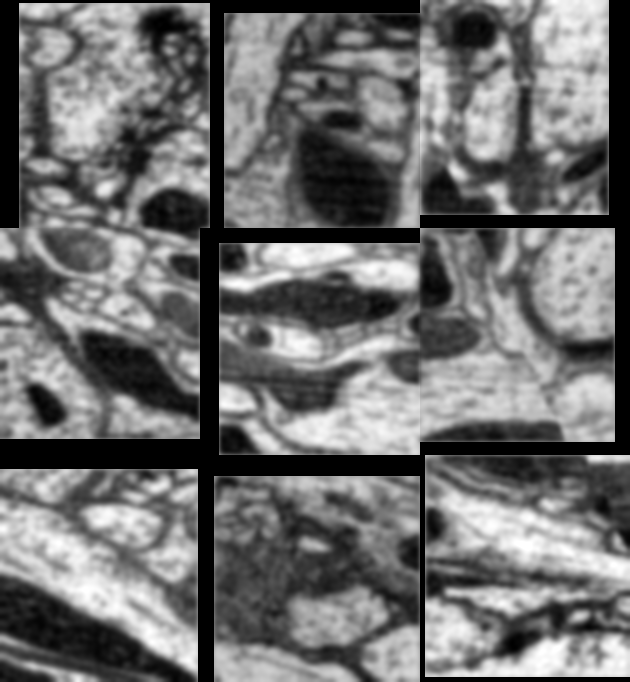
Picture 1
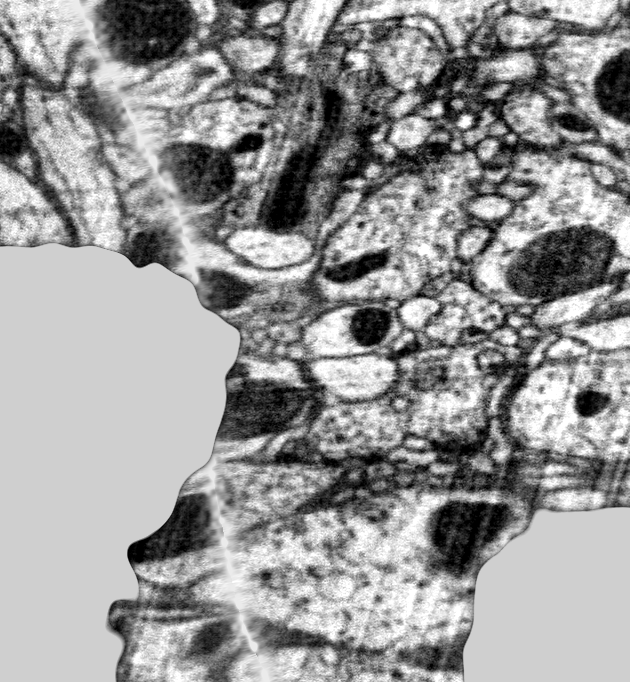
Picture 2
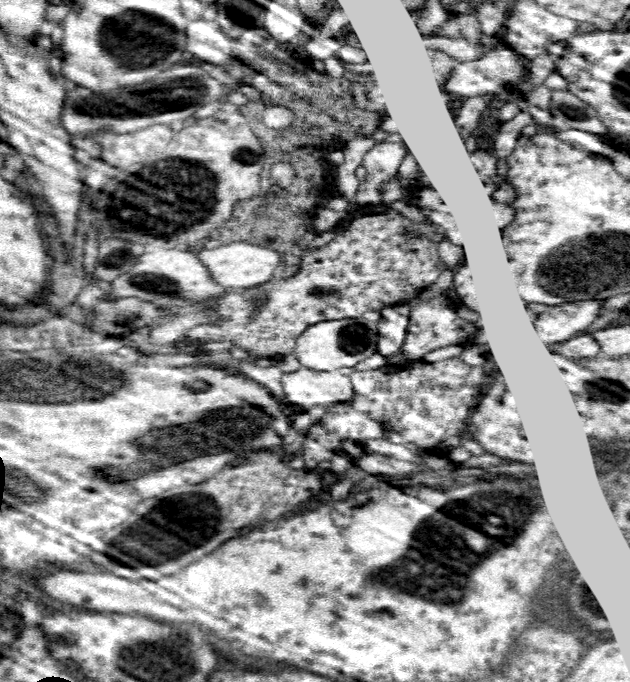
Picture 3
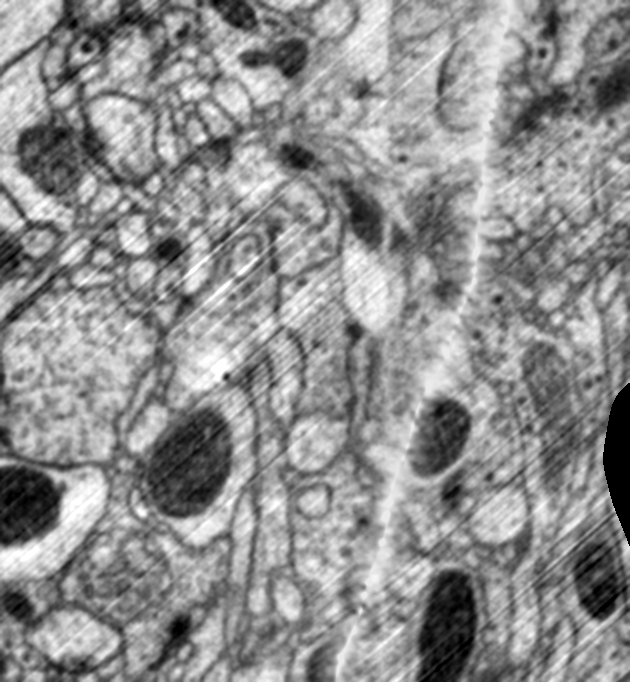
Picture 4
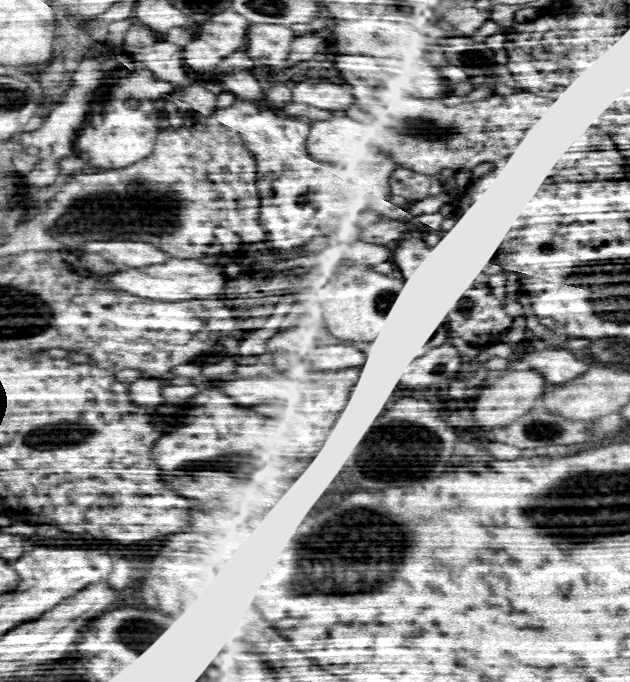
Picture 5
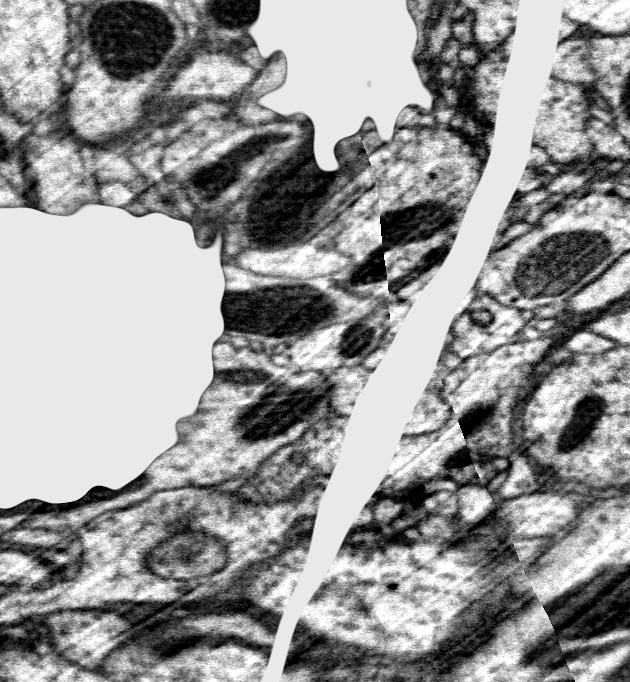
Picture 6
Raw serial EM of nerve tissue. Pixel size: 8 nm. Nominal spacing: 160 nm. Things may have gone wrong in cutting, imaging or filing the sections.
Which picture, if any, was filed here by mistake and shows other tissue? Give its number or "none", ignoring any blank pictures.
4

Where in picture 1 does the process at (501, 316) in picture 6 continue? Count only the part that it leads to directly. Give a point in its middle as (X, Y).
(126, 308)

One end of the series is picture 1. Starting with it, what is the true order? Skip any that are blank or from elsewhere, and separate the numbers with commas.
1, 6, 2, 3, 5

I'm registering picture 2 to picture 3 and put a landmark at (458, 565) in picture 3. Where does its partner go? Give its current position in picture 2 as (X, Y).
(474, 548)

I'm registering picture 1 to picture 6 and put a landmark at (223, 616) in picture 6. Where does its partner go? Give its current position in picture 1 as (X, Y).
(395, 612)

